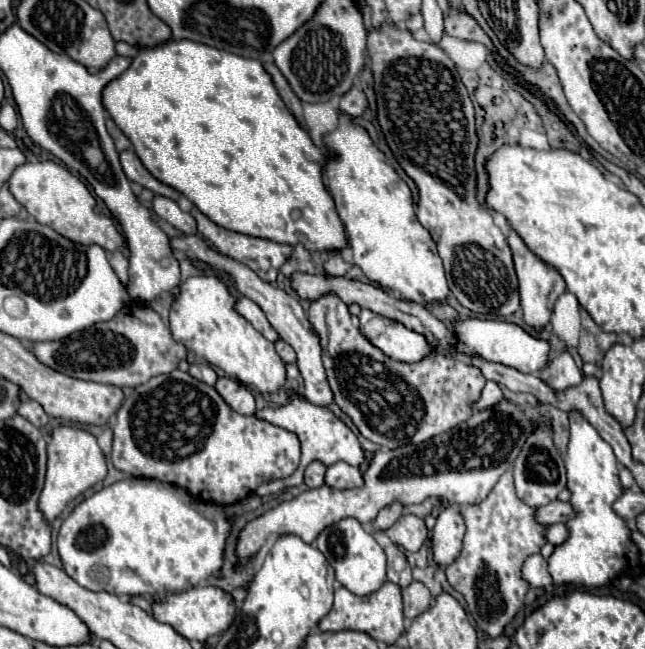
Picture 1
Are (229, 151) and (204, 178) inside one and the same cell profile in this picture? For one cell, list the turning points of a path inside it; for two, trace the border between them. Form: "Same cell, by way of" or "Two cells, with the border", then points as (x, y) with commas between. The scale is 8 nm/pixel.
Same cell, by way of (216, 146)

